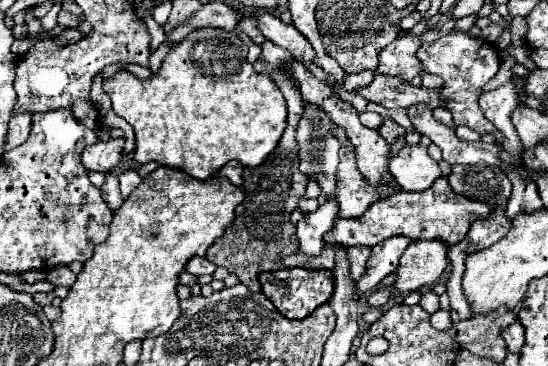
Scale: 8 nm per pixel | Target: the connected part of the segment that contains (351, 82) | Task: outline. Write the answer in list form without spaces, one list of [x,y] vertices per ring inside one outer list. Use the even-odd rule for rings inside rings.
[[[366,69],[366,71],[360,71],[360,73],[352,73],[352,75],[346,75],[344,79],[344,87],[348,91],[354,91],[356,87],[362,87],[362,85],[368,85],[374,77],[374,69]]]

